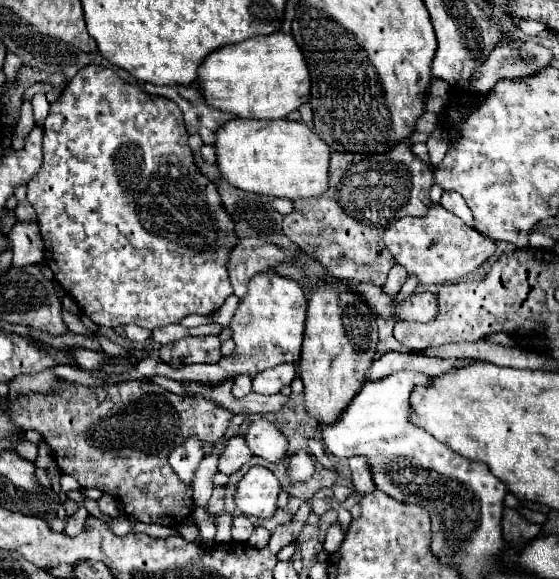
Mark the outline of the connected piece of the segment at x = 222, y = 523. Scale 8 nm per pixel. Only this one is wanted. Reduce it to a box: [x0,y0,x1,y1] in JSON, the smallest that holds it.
[212,512,232,542]

